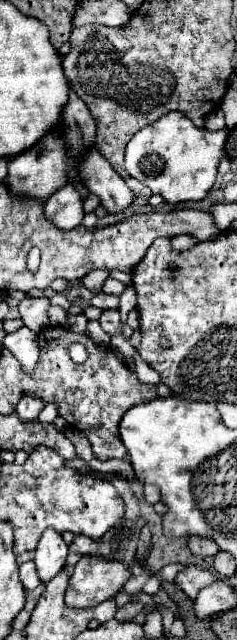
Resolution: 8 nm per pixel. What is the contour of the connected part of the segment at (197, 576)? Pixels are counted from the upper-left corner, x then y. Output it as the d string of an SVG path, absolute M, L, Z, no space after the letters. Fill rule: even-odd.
M188 566L186 570L182 570L182 572L176 576L174 582L182 588L182 592L184 592L190 600L196 600L198 592L200 592L202 588L206 588L208 584L214 582L214 576L212 576L208 570L200 570L198 566Z

